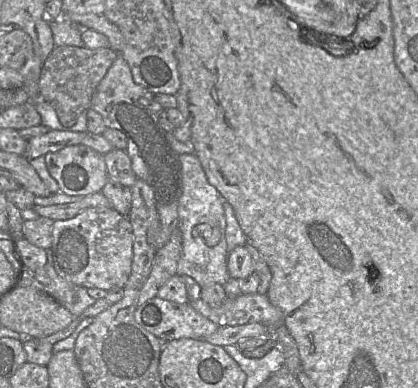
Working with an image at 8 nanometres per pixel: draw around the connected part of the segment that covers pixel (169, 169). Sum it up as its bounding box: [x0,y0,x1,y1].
[90,55,182,228]

